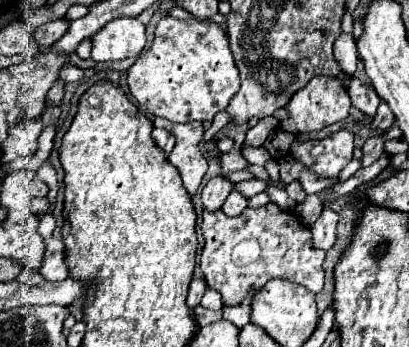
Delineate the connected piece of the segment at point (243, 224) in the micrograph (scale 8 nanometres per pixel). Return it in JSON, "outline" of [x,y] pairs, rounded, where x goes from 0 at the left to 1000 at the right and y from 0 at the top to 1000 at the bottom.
{"outline":[[[650,588],[626,605],[601,599],[577,628],[543,617],[543,605],[499,605],[494,680],[504,703],[489,744],[489,778],[509,824],[543,847],[553,882],[582,882],[616,824],[636,836],[665,801],[738,818],[768,847],[792,824],[792,726],[758,709],[758,657],[738,646],[724,617],[689,611],[675,588]]]}

